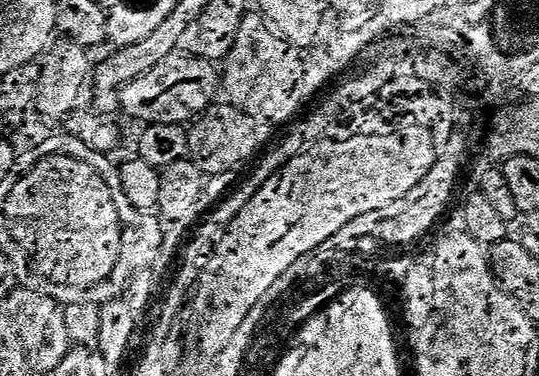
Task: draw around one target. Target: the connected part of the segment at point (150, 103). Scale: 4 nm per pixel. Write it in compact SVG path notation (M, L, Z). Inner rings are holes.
M173 54L162 58L162 62L158 62L158 66L151 68L145 76L134 78L126 87L121 88L120 108L126 115L141 120L141 125L144 126L149 124L187 125L217 99L221 84L221 73L213 61Z

